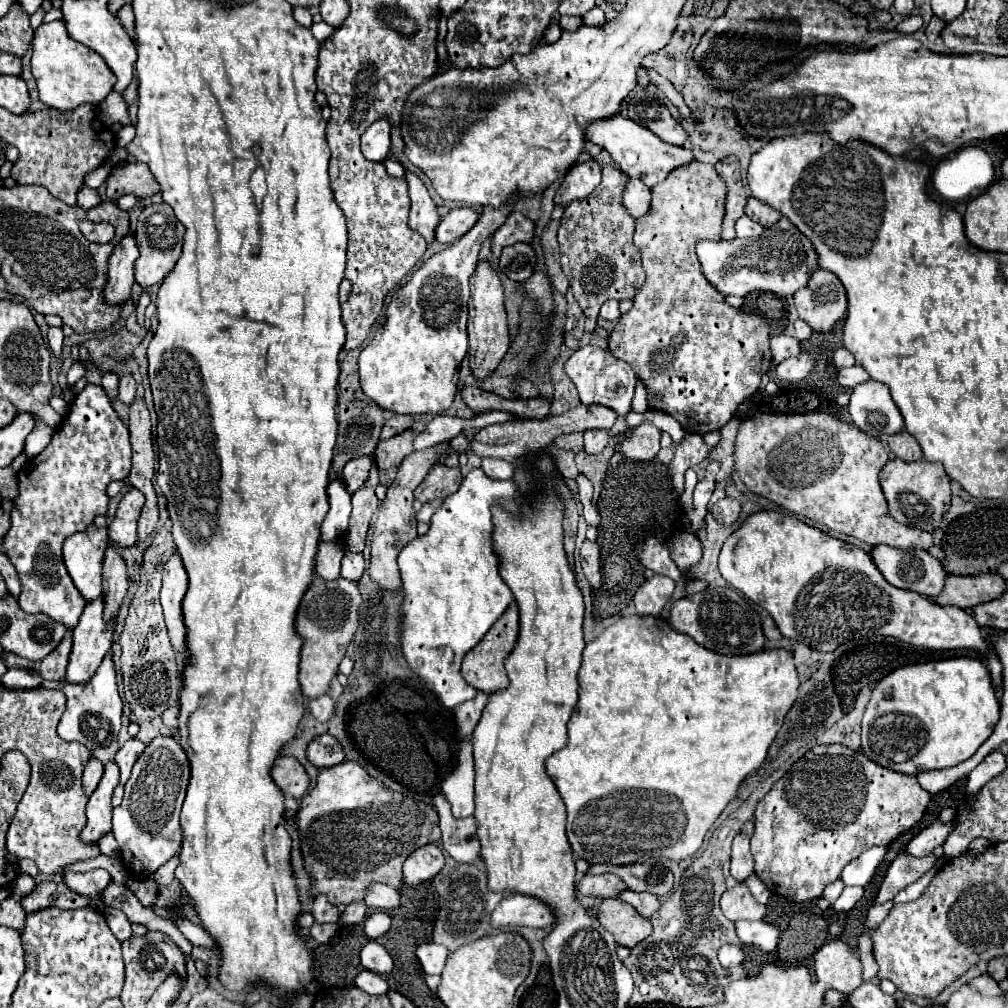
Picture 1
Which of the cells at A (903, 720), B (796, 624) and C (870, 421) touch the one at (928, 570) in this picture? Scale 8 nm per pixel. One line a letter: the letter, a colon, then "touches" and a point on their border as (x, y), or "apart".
A: apart
B: touches (895, 586)
C: apart

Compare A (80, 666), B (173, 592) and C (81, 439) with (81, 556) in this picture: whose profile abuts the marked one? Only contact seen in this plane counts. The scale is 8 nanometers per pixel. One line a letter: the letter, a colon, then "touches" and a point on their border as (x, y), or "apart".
A: touches (95, 598)
B: apart
C: touches (65, 564)

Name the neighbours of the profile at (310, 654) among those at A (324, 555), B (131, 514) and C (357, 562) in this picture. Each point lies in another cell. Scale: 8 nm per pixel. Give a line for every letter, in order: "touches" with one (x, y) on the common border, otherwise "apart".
A: touches (326, 579)
B: apart
C: touches (349, 579)

